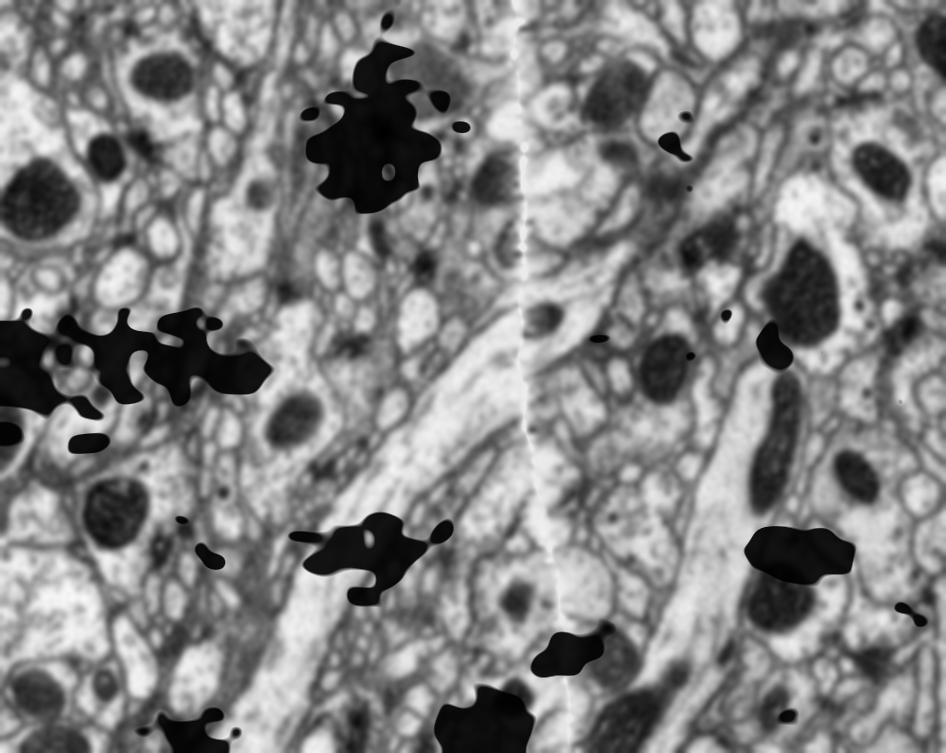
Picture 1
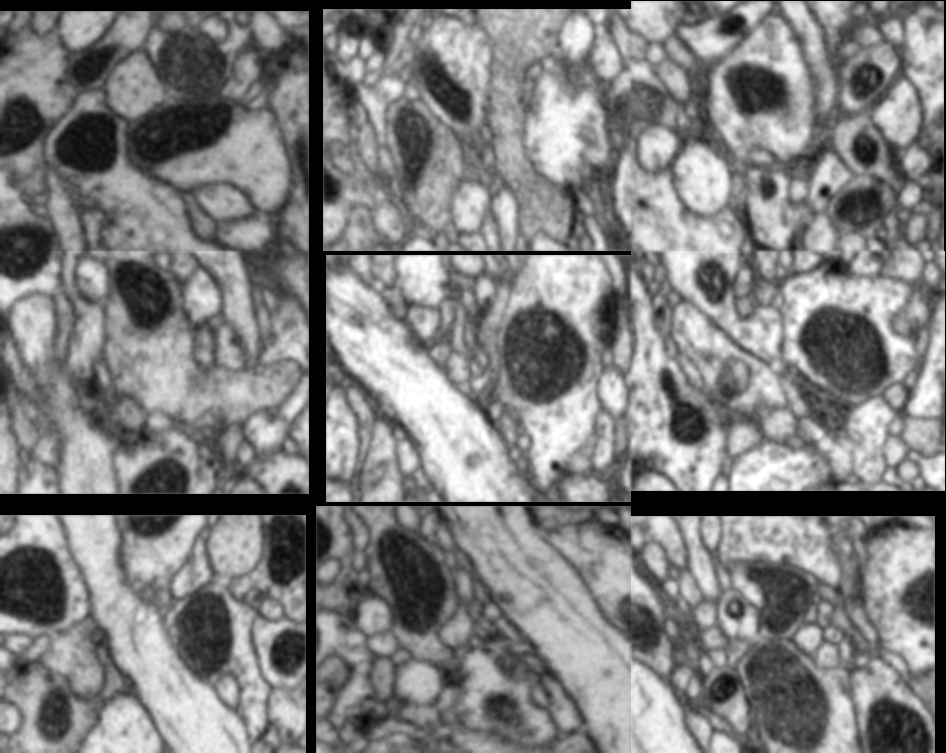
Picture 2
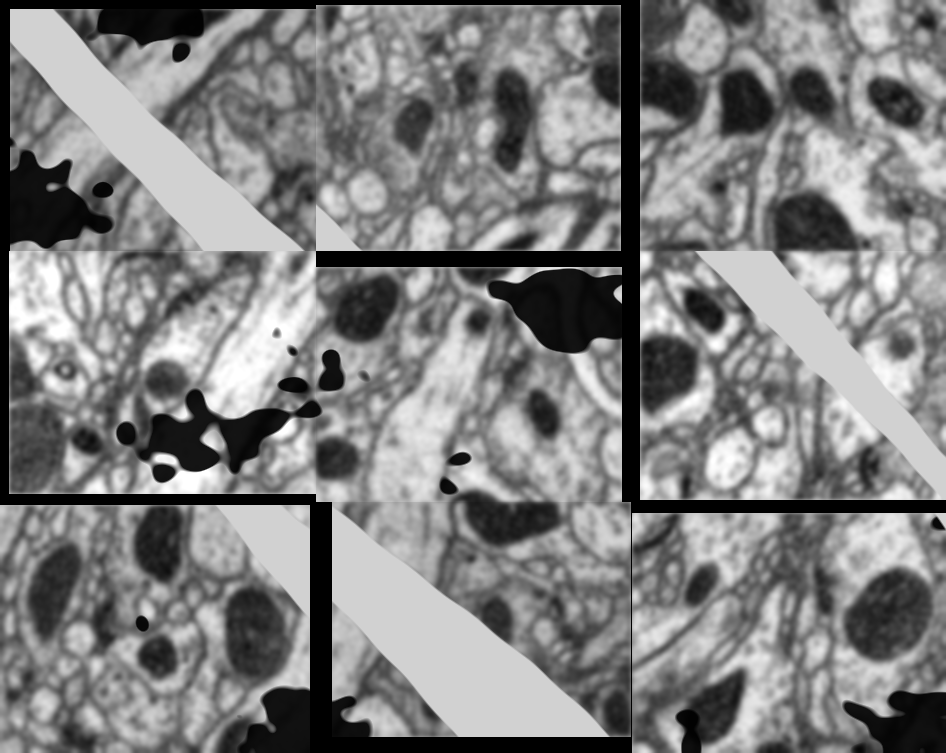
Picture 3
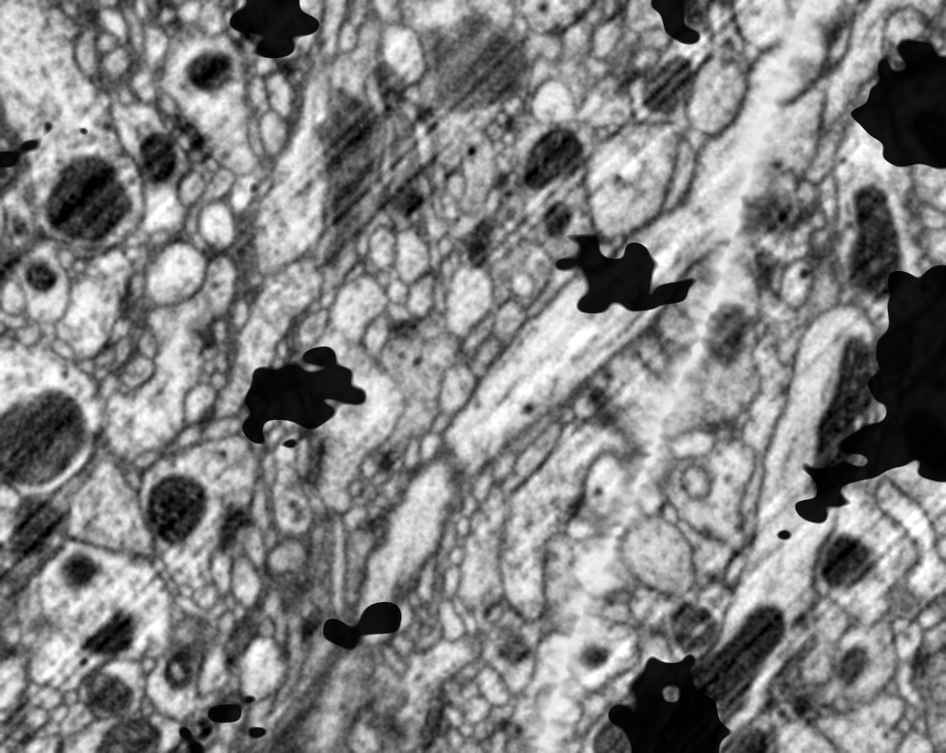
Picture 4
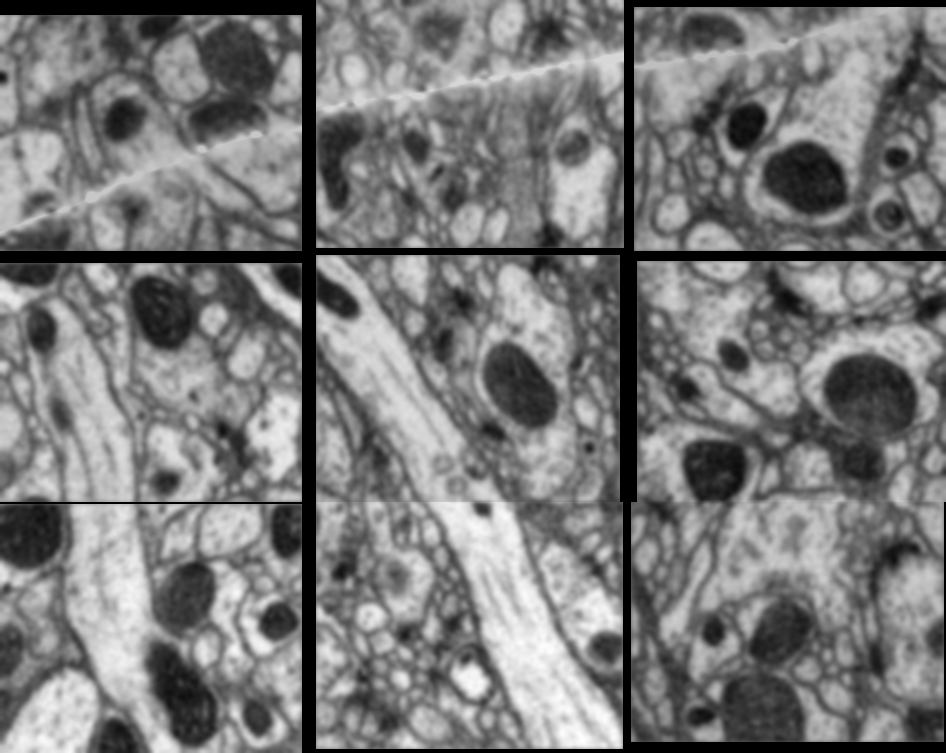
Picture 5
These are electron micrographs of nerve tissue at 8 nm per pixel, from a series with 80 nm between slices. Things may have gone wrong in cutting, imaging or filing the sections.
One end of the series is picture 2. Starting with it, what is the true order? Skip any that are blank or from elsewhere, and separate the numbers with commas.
2, 3, 5, 1, 4

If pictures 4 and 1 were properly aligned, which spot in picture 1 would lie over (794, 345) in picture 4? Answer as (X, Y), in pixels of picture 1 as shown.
(724, 378)

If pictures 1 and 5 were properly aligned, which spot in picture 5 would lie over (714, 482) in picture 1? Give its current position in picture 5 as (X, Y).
(117, 423)

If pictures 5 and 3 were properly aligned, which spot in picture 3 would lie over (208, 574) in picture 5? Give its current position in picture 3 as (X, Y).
(236, 602)

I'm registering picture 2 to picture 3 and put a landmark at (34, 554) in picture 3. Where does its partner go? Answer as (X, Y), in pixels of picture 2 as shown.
(434, 545)

